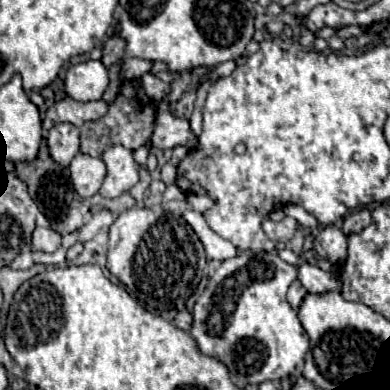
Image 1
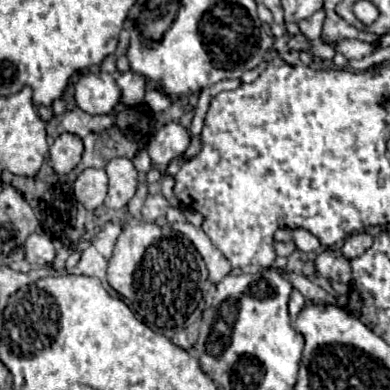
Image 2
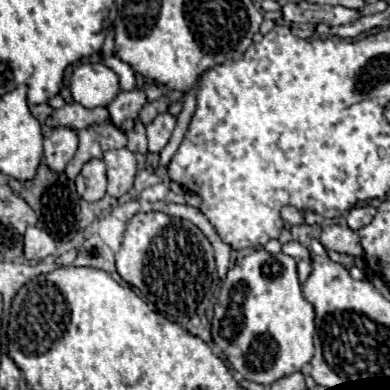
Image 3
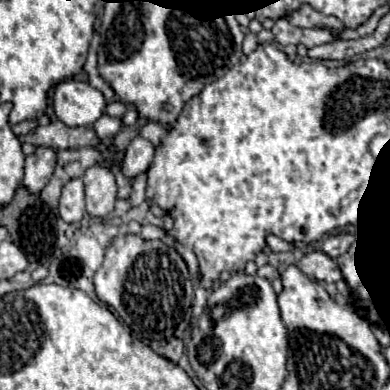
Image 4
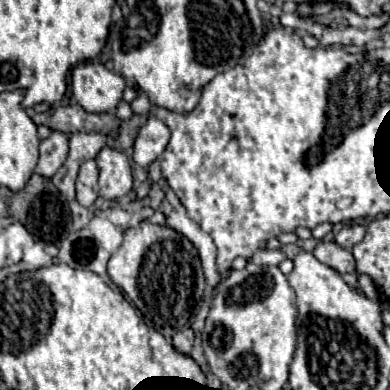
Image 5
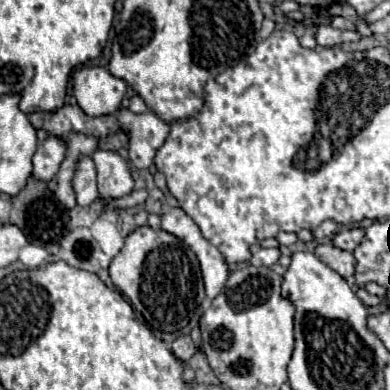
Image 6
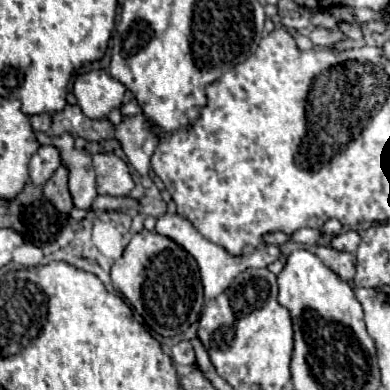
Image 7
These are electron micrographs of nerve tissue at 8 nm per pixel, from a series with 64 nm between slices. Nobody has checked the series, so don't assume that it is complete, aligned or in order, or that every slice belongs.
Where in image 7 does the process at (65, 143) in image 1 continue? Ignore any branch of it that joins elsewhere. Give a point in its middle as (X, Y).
(44, 164)

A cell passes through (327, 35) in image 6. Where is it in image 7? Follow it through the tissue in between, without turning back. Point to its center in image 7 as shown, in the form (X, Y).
(324, 38)

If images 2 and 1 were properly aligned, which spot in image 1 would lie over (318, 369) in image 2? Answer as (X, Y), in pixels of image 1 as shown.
(320, 351)

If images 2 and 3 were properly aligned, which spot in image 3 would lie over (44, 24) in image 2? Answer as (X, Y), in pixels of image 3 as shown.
(31, 19)

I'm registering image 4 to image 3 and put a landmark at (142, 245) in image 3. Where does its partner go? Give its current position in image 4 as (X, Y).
(120, 264)

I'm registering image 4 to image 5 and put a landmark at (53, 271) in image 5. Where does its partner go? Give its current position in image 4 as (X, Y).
(40, 290)

